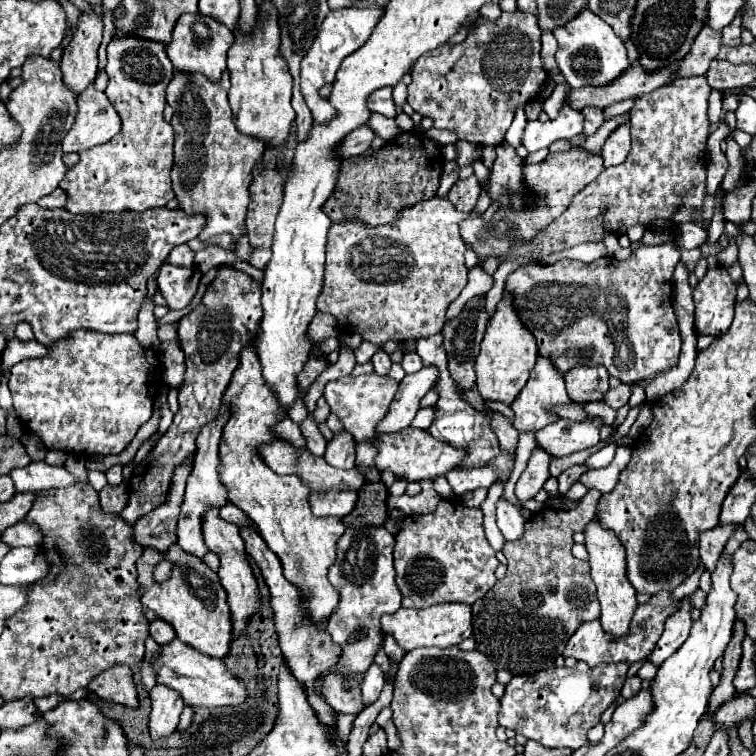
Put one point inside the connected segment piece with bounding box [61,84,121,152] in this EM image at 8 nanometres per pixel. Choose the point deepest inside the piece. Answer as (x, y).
(97, 122)

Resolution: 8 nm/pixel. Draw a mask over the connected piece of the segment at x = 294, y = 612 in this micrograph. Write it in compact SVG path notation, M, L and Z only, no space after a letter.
M241 528L241 538L245 540L245 550L247 554L257 562L257 566L261 568L261 574L265 578L265 584L269 588L269 604L273 608L273 620L275 620L275 632L279 636L279 646L283 650L283 662L289 668L289 672L303 684L303 690L307 694L307 700L311 704L311 708L315 710L317 720L331 728L331 742L337 748L337 754L343 752L343 740L337 734L337 726L335 726L335 710L319 696L319 692L315 690L315 682L329 672L333 666L337 666L339 658L341 658L341 646L337 646L331 636L327 634L327 630L319 630L317 624L309 622L305 618L305 612L301 608L301 594L297 590L297 586L289 584L289 580L285 580L283 576L283 568L281 562L277 558L275 552L271 552L265 544L265 540L261 540L259 532L255 528Z

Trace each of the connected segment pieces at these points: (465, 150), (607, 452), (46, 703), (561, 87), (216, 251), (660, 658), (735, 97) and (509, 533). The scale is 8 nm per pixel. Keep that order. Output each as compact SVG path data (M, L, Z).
M461 140L461 142L455 142L455 146L457 146L457 152L459 152L459 158L457 158L459 168L463 168L467 164L473 164L473 160L481 158L481 150L483 150L481 144Z
M607 444L607 446L599 448L597 452L591 454L591 458L585 462L585 466L587 466L587 468L605 468L605 466L613 460L615 448L617 448L615 444Z
M53 694L53 696L47 696L47 698L37 698L35 704L37 704L37 710L39 710L41 714L45 714L45 712L49 712L53 706L57 706L59 702L63 702L64 699L63 696Z
M557 84L553 94L543 102L543 110L547 112L547 116L555 118L561 110L561 102L565 100L565 92L567 92L567 84Z
M219 246L207 247L195 253L195 267L206 274L214 266L228 264L233 268L240 270L255 280L263 280L263 271L253 268L249 263L237 258L233 251L225 250Z
M683 598L683 604L679 608L677 614L673 614L667 622L665 622L665 632L657 642L657 648L651 652L649 662L653 666L661 666L673 652L677 652L685 640L685 636L689 636L689 628L693 624L691 620L691 604L687 598Z
M743 89L737 90L737 92L728 94L726 93L723 97L723 103L722 103L722 112L720 116L719 123L722 123L725 121L725 114L728 111L734 112L739 104L739 100L743 92L738 92L738 91L743 91Z
M501 498L497 504L497 526L505 540L519 540L525 532L525 518L521 516L517 506Z

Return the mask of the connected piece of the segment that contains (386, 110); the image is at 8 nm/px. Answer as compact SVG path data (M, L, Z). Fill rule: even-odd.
M379 88L367 98L367 108L371 112L379 112L387 118L395 118L395 104L391 98L391 88Z

